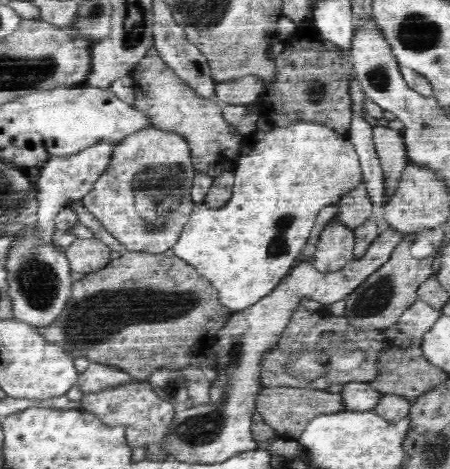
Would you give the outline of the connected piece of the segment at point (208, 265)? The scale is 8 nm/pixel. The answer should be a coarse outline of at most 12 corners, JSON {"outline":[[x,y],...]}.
{"outline":[[347,135],[244,136],[231,199],[172,247],[234,313],[363,181]]}

